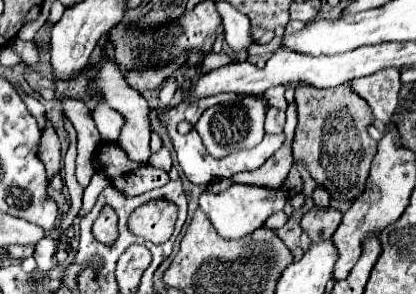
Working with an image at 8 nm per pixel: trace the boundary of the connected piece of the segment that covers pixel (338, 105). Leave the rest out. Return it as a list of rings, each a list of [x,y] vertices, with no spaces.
[[[347,84],[319,90],[311,86],[295,88],[295,104],[299,124],[293,140],[293,158],[323,184],[331,196],[353,200],[365,188],[369,166],[377,152],[377,142],[367,134],[367,124],[373,122],[373,112],[367,102],[355,96]]]

